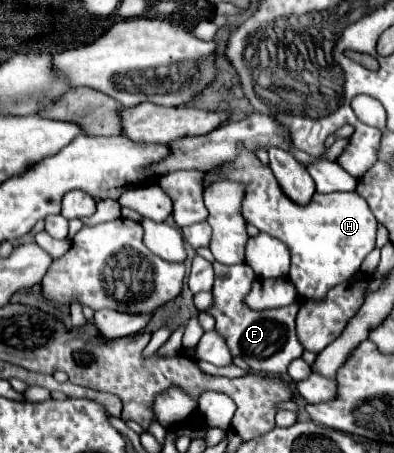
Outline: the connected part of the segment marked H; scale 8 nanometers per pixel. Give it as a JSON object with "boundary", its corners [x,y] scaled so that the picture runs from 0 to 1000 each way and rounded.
{"boundary":[[[612,333],[612,347],[596,360],[566,364],[561,373],[571,382],[556,391],[520,386],[515,408],[530,413],[541,400],[561,395],[591,395],[627,408],[617,439],[617,479],[662,514],[693,519],[734,545],[734,620],[754,634],[764,660],[825,660],[845,629],[891,616],[911,598],[916,576],[952,550],[957,483],[926,439],[916,439],[916,430],[906,430],[901,422],[835,430],[799,426],[784,453],[759,457],[754,448],[728,439],[723,426],[713,426],[688,373],[678,364],[662,364],[657,351],[632,333]]]}

